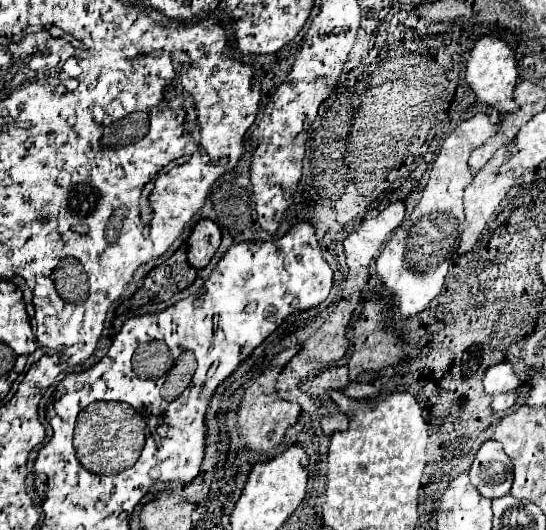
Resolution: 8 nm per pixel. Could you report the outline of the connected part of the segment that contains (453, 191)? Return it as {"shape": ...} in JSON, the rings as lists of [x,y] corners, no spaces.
{"shape":[[[478,113],[474,115],[472,119],[464,121],[456,131],[452,131],[444,141],[442,141],[442,149],[440,149],[440,155],[438,159],[434,161],[434,167],[432,167],[432,173],[430,173],[430,181],[426,185],[426,189],[422,191],[420,199],[415,206],[413,212],[406,221],[408,221],[408,227],[417,221],[417,218],[428,216],[434,212],[451,212],[456,215],[456,219],[460,219],[462,215],[462,222],[464,222],[464,203],[462,203],[462,195],[464,195],[464,189],[468,187],[468,183],[472,183],[472,173],[470,173],[470,167],[468,167],[468,157],[470,153],[480,147],[488,137],[492,137],[496,131],[500,129],[500,121],[490,121],[490,115],[486,113]]]}

